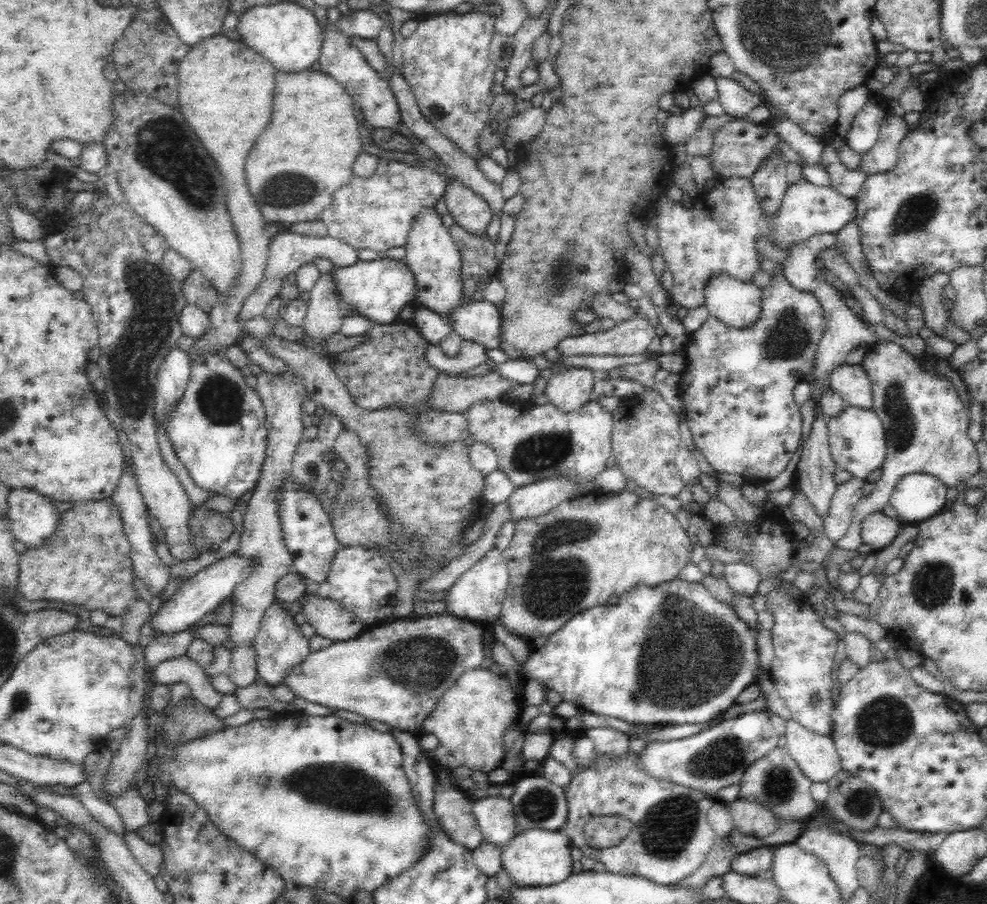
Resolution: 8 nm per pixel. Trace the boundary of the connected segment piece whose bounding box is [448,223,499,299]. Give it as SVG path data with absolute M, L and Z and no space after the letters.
M456 223L448 231L462 258L462 293L468 299L475 292L482 292L498 277L495 244L486 232L480 233L480 236L478 233L468 233Z

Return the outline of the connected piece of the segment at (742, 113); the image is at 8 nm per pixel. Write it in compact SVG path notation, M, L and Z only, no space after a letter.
M718 77L715 83L718 91L717 99L720 101L724 112L734 120L747 120L746 114L752 108L763 104L758 95L748 91L732 77Z

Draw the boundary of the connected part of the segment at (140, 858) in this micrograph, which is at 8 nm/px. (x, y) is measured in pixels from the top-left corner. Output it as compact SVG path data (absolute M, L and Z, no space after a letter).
M124 832L124 843L128 845L136 862L151 877L159 876L159 870L163 863L163 852L158 844L144 841L135 832Z

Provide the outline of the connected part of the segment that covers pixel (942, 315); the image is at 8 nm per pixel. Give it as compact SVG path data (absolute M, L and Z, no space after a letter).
M938 272L933 276L924 278L917 287L916 292L922 297L923 321L926 328L930 328L936 336L944 334L949 322L946 316L946 307L942 303L942 290L949 284L950 276Z

